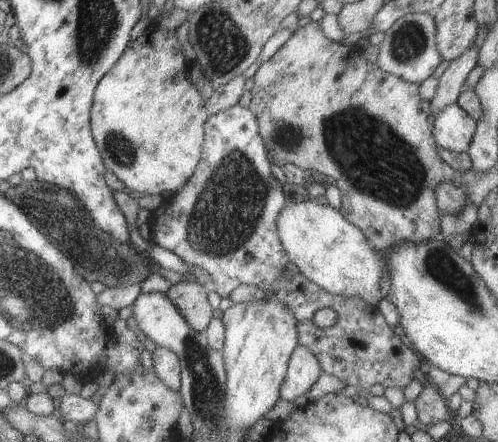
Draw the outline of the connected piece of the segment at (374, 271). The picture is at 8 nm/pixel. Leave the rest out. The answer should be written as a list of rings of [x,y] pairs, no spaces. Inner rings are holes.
[[[310,200],[300,203],[287,203],[284,209],[281,209],[276,221],[278,237],[288,253],[290,261],[298,267],[310,281],[319,285],[328,293],[342,295],[344,297],[360,297],[364,301],[375,307],[382,299],[380,287],[382,287],[382,275],[386,272],[386,254],[372,249],[372,245],[366,241],[364,233],[355,225],[352,225],[342,212],[332,208],[329,204],[320,205]]]

